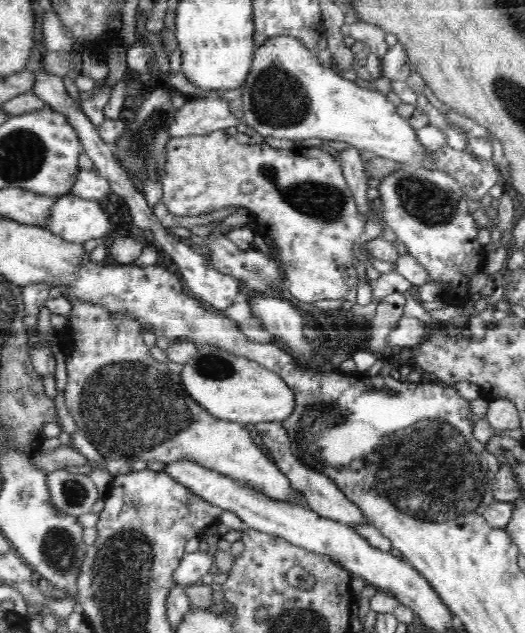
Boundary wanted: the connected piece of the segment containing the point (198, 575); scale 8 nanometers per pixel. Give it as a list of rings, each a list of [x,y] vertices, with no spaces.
[[[193,552],[183,554],[178,568],[172,575],[171,587],[175,585],[195,584],[199,579],[205,579],[211,565],[215,563],[215,557],[207,553]]]

